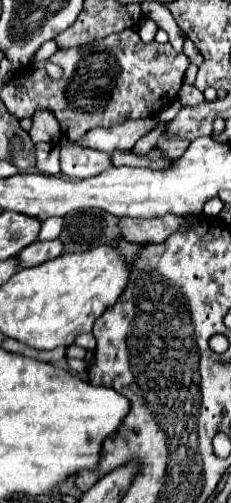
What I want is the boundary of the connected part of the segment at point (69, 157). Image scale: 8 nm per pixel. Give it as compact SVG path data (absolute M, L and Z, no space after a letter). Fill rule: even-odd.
M65 137L61 139L61 173L73 179L95 177L101 171L109 169L111 161L107 153L95 149L81 149L69 143Z

